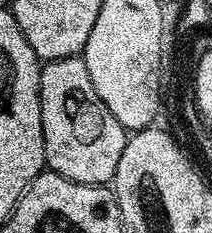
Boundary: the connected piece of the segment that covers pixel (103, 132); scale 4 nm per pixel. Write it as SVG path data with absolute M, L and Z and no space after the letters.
M82 57L51 59L41 68L41 73L46 167L77 183L109 184L116 165L120 165L120 153L124 153L127 129L97 96Z

